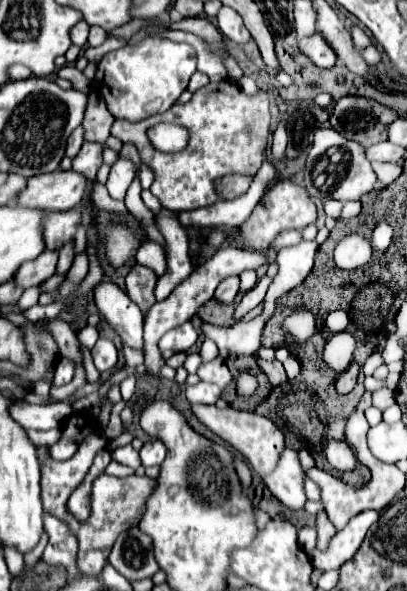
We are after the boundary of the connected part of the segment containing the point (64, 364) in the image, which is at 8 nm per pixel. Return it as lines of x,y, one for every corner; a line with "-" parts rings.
61,358
57,364
57,370
55,370
53,386
69,384
73,380
73,376
75,376
75,362
71,358

